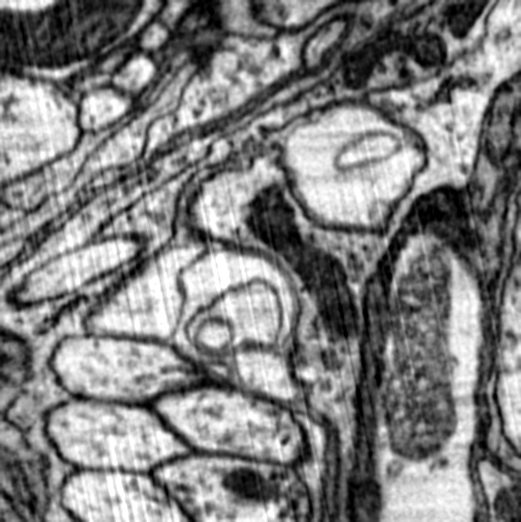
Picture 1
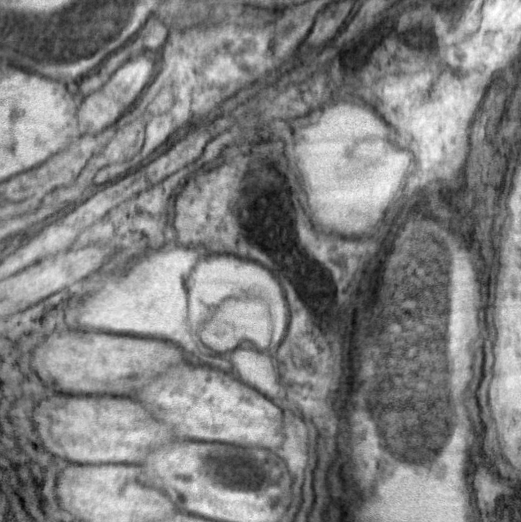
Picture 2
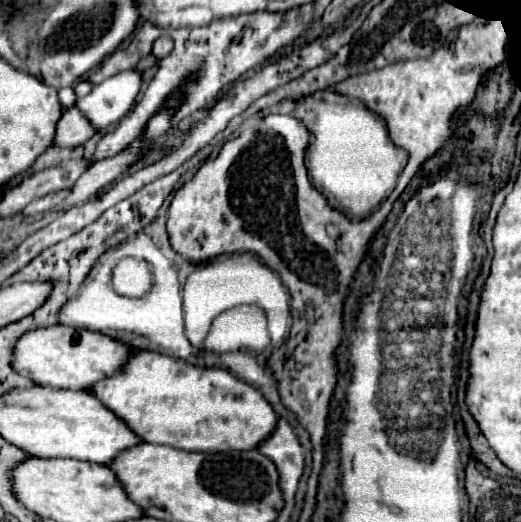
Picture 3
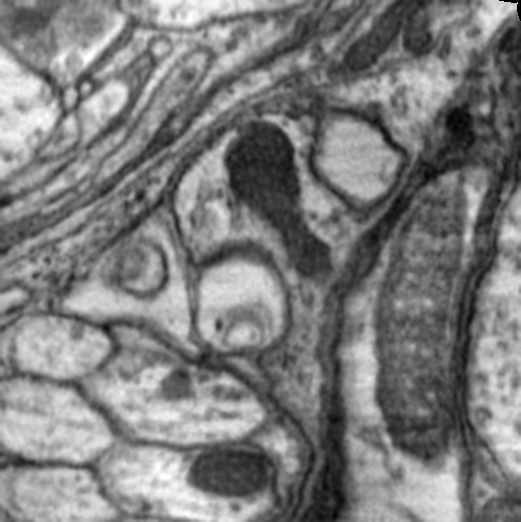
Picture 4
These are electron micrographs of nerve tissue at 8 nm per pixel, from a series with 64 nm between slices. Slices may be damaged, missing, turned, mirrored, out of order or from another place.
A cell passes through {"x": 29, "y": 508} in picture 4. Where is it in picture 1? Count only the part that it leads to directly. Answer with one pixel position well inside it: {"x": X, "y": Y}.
{"x": 135, "y": 511}

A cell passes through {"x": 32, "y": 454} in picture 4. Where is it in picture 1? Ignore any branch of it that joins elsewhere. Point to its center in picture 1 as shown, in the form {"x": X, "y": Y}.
{"x": 101, "y": 437}

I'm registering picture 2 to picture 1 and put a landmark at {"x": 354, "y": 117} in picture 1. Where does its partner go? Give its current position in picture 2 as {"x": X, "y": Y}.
{"x": 352, "y": 119}

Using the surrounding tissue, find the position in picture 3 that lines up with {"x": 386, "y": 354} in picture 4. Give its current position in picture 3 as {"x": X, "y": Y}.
{"x": 386, "y": 356}

